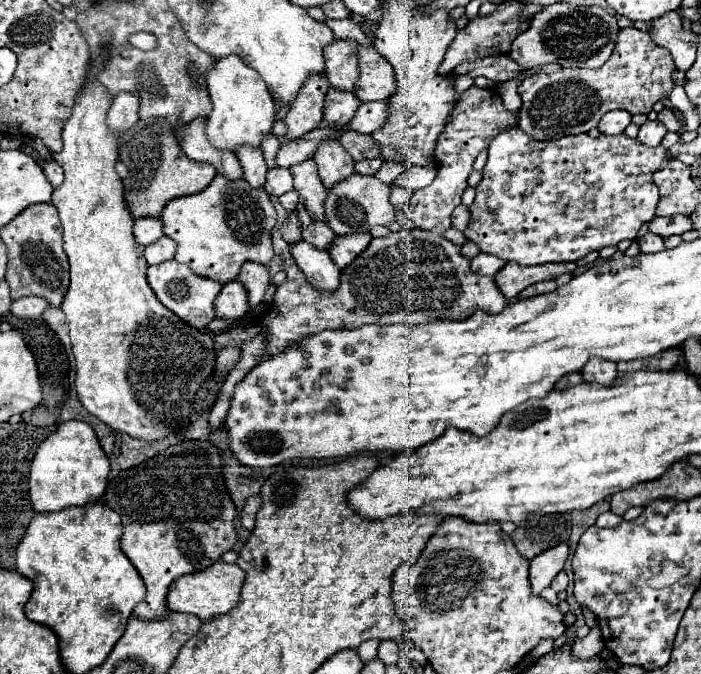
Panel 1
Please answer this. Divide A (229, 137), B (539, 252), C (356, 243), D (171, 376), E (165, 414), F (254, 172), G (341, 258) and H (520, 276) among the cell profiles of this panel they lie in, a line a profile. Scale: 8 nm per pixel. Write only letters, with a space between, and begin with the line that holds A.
A
B
C G
D E
F
H

